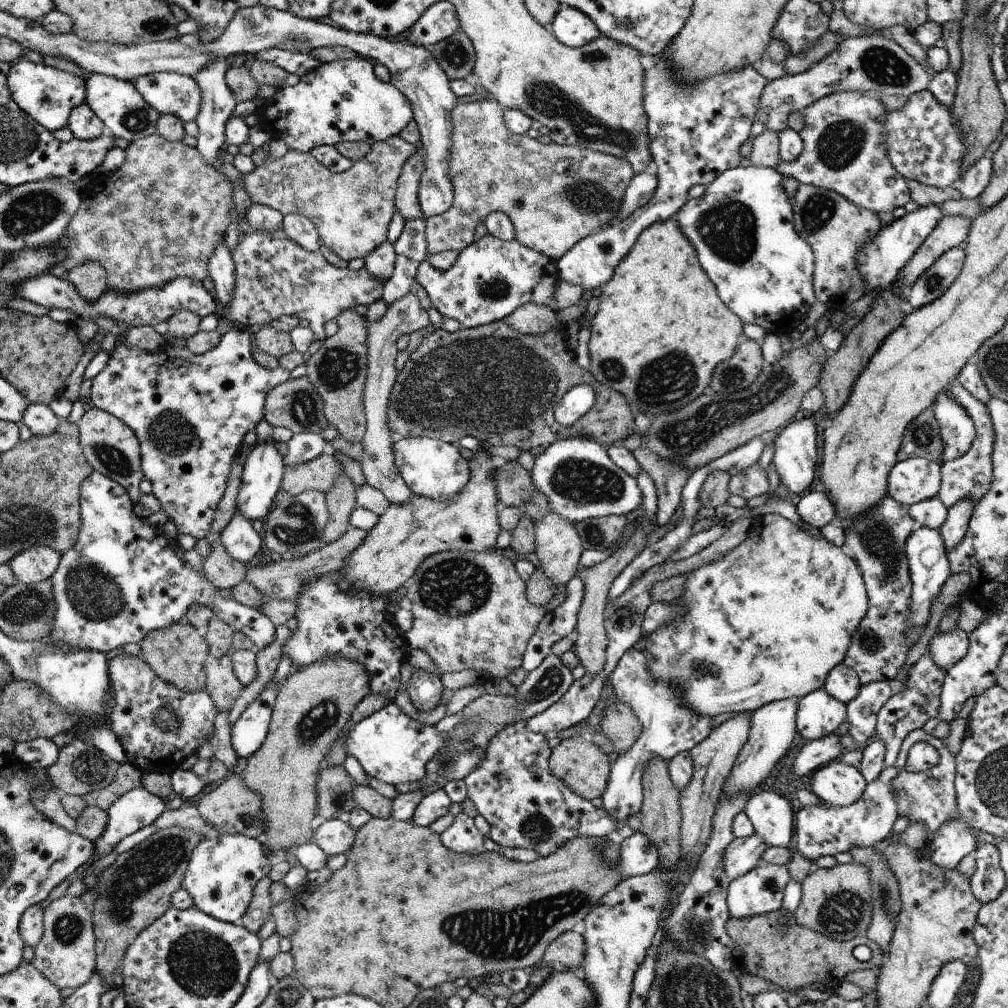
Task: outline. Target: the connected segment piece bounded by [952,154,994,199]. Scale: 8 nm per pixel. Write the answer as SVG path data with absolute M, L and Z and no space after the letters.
M987 154L980 160L976 160L952 187L961 193L963 199L980 197L992 178L992 172L994 172L993 162L990 155Z

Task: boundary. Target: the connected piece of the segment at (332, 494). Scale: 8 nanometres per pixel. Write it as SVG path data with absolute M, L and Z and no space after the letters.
M344 473L338 478L334 490L325 492L329 520L323 531L324 542L327 545L344 535L351 526L349 518L357 507L355 485Z

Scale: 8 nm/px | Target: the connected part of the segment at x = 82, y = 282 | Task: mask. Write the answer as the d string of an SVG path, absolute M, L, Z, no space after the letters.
M98 262L70 265L67 278L86 302L98 302L100 297L105 296L105 292L108 290L108 279L108 272Z

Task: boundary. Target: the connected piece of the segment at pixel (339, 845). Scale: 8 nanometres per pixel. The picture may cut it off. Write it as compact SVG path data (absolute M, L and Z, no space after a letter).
M330 819L323 820L318 825L313 842L329 857L350 851L354 840L355 831L348 823L339 819Z

